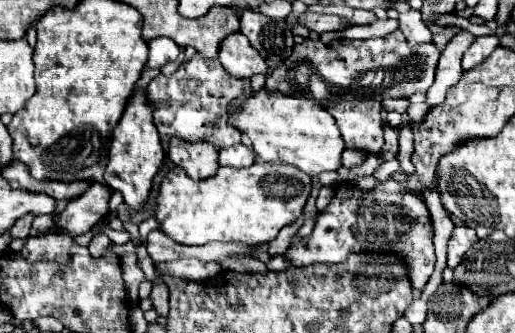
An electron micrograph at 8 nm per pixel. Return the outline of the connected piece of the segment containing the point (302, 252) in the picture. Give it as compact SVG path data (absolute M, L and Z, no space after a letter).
M387 179L363 191L351 183L339 183L333 187L335 195L325 211L315 221L311 237L303 243L295 243L285 255L293 267L305 267L311 263L343 263L351 253L365 251L391 251L409 271L413 289L423 289L435 267L433 247L433 221L425 201L407 191L399 181Z

